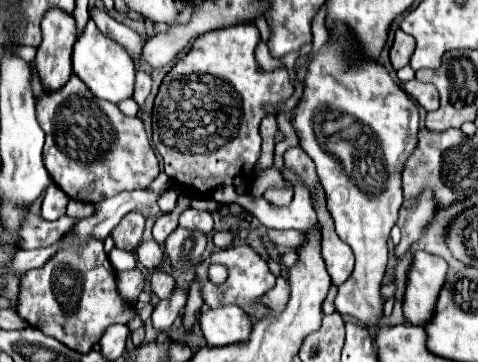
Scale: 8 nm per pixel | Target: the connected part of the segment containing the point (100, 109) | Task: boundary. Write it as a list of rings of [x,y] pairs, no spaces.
[[[71,76],[65,88],[55,94],[45,94],[37,102],[37,120],[45,132],[43,146],[43,162],[49,170],[53,182],[73,200],[97,204],[105,196],[115,196],[125,190],[147,188],[159,174],[157,156],[147,140],[143,122],[139,118],[125,116],[113,102],[99,100],[91,94],[91,90],[79,80],[79,76]]]

